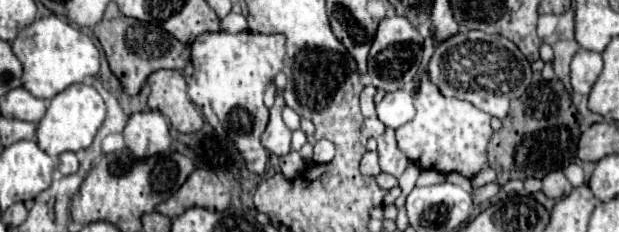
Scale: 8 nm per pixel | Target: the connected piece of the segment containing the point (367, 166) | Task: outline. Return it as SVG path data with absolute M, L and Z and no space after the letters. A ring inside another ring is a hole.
M368 151L368 153L362 157L362 163L360 163L360 173L362 173L362 175L372 175L372 177L376 177L376 175L380 173L378 153Z

